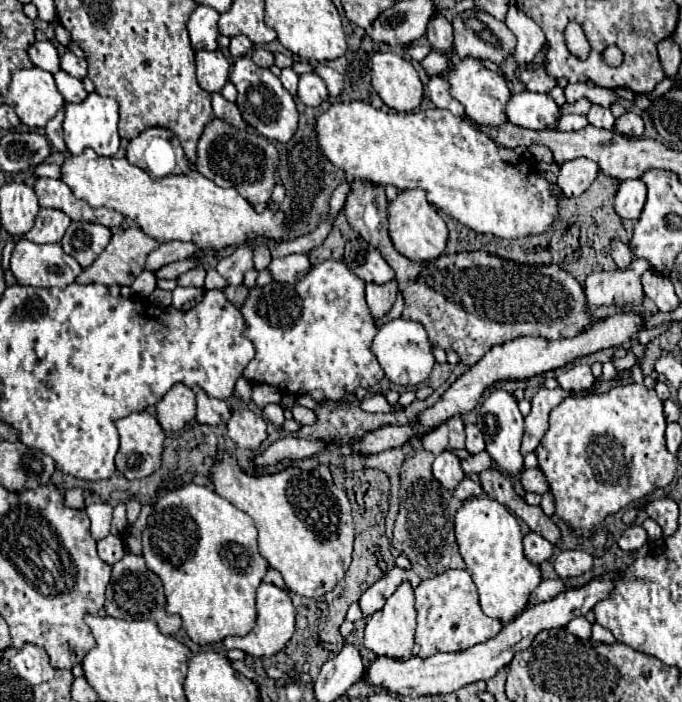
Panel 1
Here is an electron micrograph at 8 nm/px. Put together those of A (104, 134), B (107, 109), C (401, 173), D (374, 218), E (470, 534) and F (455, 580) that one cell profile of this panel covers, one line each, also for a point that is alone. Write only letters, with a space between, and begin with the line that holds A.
A B
C
D
E
F

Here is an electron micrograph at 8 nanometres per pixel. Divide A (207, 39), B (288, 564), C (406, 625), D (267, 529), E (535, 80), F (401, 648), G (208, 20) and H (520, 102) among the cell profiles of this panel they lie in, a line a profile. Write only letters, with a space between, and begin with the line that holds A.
A G
B D
C F
E
H

